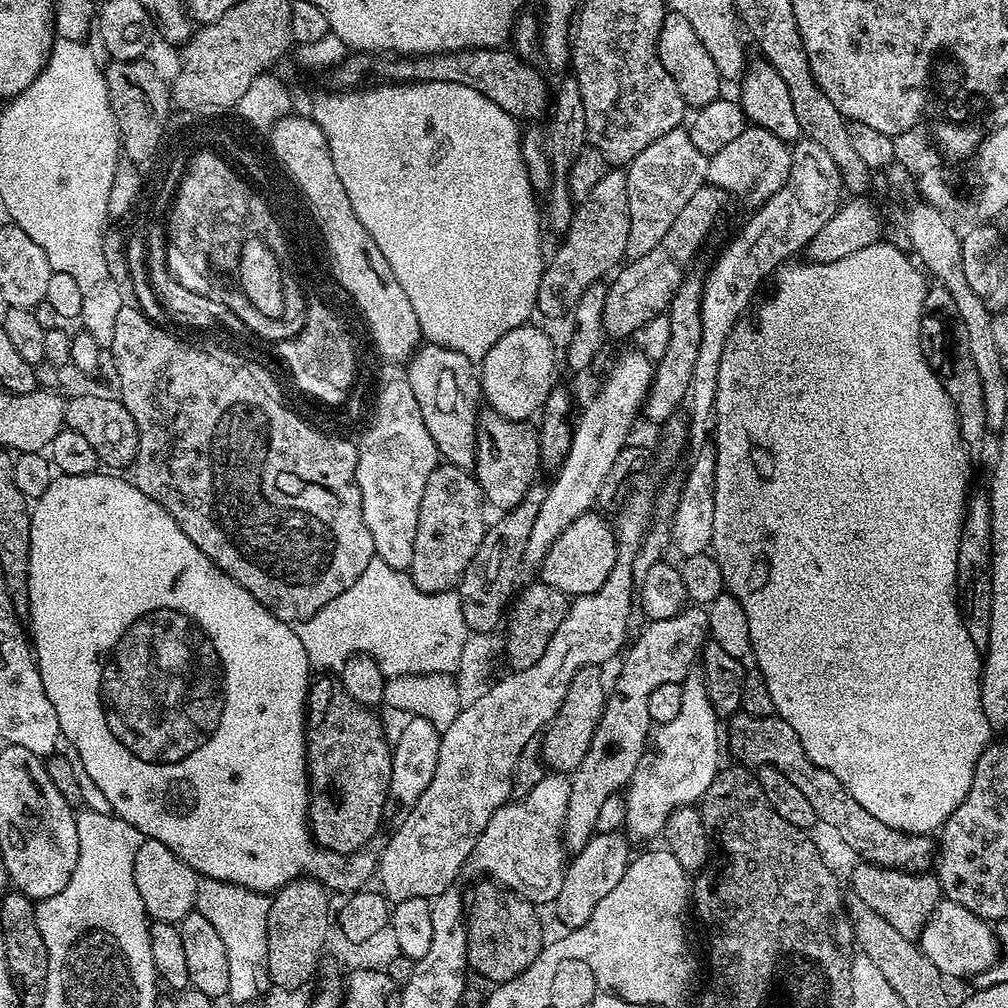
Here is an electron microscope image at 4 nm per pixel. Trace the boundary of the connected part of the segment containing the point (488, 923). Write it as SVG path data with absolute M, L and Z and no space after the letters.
M487 878L481 879L466 896L464 925L468 931L468 966L473 973L481 972L493 985L518 978L534 958L538 958L546 936L540 933L537 905L524 900L508 888Z

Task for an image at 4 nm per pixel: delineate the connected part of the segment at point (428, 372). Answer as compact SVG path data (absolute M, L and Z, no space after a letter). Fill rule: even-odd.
M421 343L407 361L406 379L434 438L434 446L447 463L469 470L476 467L476 427L482 411L481 379L477 365L466 354L438 344Z

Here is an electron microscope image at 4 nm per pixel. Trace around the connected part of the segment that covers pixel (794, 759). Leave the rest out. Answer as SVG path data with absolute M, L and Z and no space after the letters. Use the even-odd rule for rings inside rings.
M743 710L737 712L726 724L726 748L727 751L728 748L732 751L732 756L736 759L733 761L737 765L747 766L752 770L761 768L782 770L782 774L786 774L786 778L790 778L790 782L794 782L794 787L810 801L810 806L814 806L817 821L821 825L825 824L826 827L833 828L840 835L841 842L850 851L860 855L861 861L877 864L883 868L900 868L903 872L926 872L933 867L938 856L938 844L931 835L919 832L900 832L894 826L886 826L886 822L878 822L878 818L874 818L874 814L870 814L870 810L866 810L866 806L862 806L858 798L854 798L854 794L850 794L850 790L846 790L846 786L838 782L838 778L834 778L832 771L810 762L810 754L802 750L802 742L798 742L798 734L794 734L790 722L786 722L781 716L775 714L755 716Z

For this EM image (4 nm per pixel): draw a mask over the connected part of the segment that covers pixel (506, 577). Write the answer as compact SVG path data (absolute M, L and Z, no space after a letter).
M543 483L532 484L530 490L526 490L526 498L522 498L518 506L507 509L501 515L504 516L501 520L496 520L493 524L491 521L490 527L485 531L482 546L478 546L478 554L470 558L470 566L466 566L458 585L462 618L466 618L469 633L492 634L499 624L501 627L518 588L516 579L519 578L520 568L524 564L524 551L530 538L530 529L534 527L534 518L538 518L542 502L546 502L547 493L548 489Z

